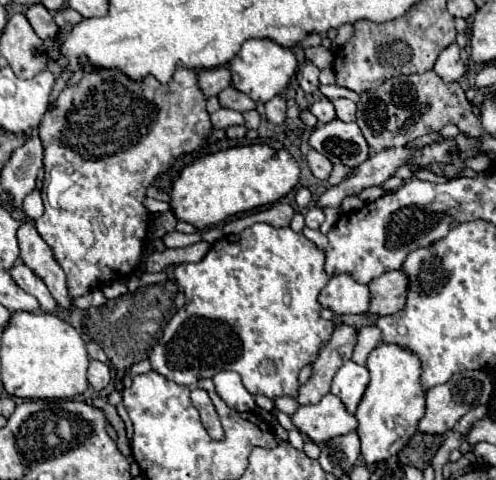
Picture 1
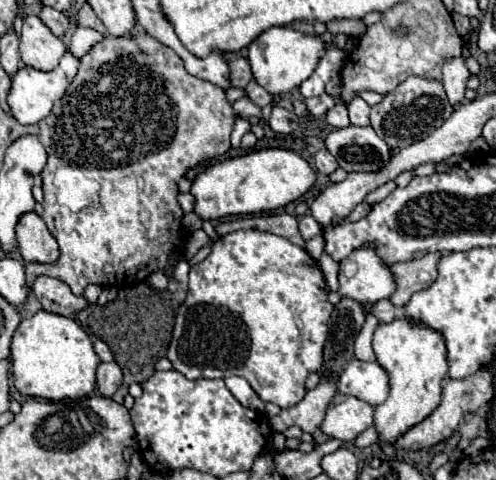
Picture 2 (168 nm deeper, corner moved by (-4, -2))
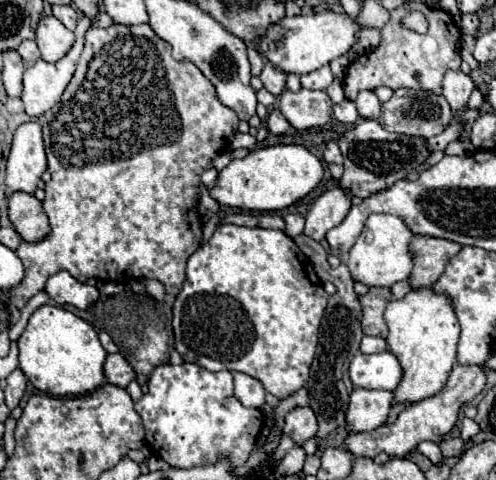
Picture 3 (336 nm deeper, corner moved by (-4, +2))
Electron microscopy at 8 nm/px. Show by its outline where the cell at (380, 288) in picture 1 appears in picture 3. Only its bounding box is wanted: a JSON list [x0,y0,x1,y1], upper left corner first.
[411,236,463,288]

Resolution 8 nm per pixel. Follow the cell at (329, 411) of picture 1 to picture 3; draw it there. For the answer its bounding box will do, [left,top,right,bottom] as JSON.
[347,388,393,432]

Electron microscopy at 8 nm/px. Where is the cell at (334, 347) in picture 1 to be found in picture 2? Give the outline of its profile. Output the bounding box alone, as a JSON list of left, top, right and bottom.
[271,376,337,434]

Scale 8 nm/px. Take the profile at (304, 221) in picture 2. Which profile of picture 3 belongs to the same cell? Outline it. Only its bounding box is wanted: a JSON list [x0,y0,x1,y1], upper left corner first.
[283,214,305,238]

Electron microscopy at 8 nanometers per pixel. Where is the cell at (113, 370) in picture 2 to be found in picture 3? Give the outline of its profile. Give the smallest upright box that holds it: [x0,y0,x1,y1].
[105,354,135,388]

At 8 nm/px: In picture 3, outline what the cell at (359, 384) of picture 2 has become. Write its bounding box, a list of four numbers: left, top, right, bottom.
[349,350,403,390]

